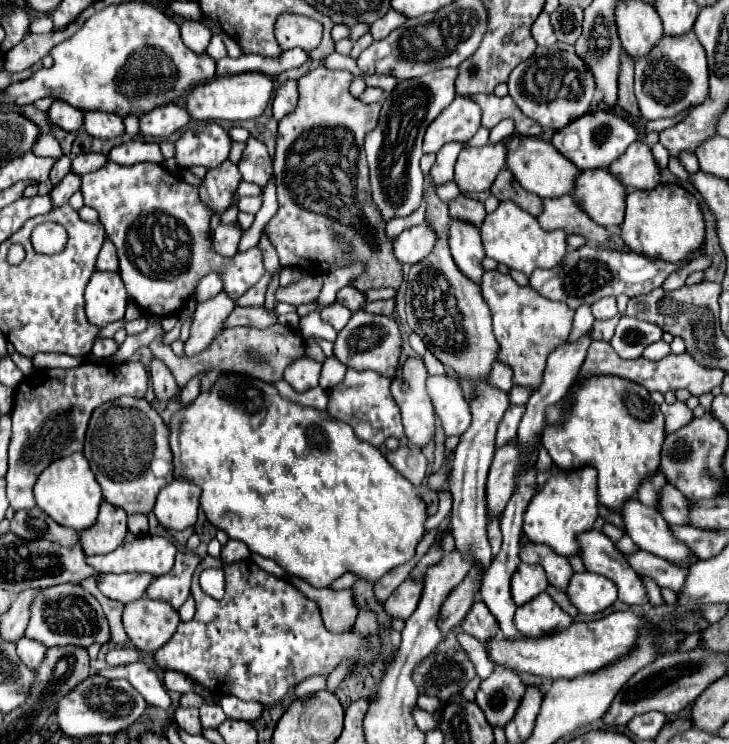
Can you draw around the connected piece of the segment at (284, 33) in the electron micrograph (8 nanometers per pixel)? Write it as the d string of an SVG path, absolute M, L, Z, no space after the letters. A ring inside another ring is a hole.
M279 16L275 24L275 38L281 46L281 50L286 50L289 46L298 46L303 50L311 50L319 44L323 36L323 26L307 16Z

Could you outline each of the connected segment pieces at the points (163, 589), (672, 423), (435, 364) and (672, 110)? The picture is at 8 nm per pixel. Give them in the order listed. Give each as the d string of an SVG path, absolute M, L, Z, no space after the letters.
M179 552L171 572L167 572L159 578L153 578L153 582L147 586L145 594L155 600L167 600L175 610L179 610L179 606L189 596L191 576L199 562L201 562L199 556L195 556L193 552L185 552L185 554Z
M675 402L675 404L661 404L661 412L665 416L665 430L675 432L681 426L687 424L687 420L693 418L693 412L685 406L685 402Z
M427 350L425 352L425 356L423 356L423 362L425 362L425 366L427 366L427 370L429 370L429 374L443 374L445 372L445 366Z
M695 32L683 36L667 36L651 48L647 56L635 60L635 96L639 110L647 120L669 118L683 112L689 106L699 106L709 94L709 72L705 50L699 44Z

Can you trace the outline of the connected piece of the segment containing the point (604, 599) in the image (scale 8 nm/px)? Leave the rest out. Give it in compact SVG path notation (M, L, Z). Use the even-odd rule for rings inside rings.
M575 572L569 580L567 596L579 614L597 614L617 600L615 584L591 572Z

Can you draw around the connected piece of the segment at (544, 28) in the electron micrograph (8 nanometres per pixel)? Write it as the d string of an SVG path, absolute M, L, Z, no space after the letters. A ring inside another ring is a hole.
M545 12L539 14L539 18L535 20L533 24L533 38L537 40L539 46L551 46L557 42L555 34L553 34L553 28L551 28L551 22L549 22L549 16Z

